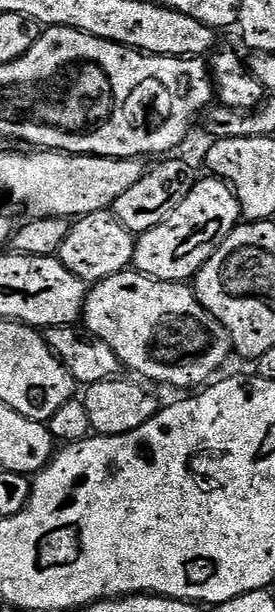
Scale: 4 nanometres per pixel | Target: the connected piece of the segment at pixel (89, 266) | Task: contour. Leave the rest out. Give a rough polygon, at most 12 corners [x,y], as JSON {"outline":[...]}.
{"outline":[[107,209],[81,216],[57,258],[93,285],[127,270],[136,236]]}

